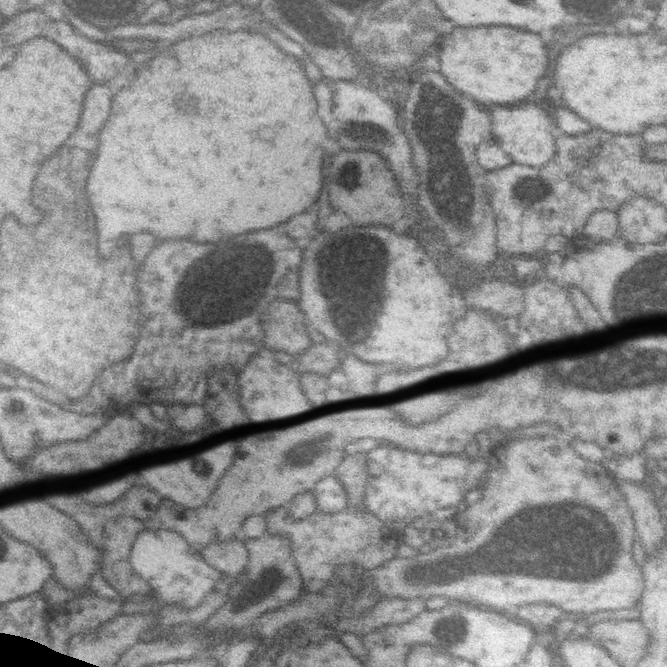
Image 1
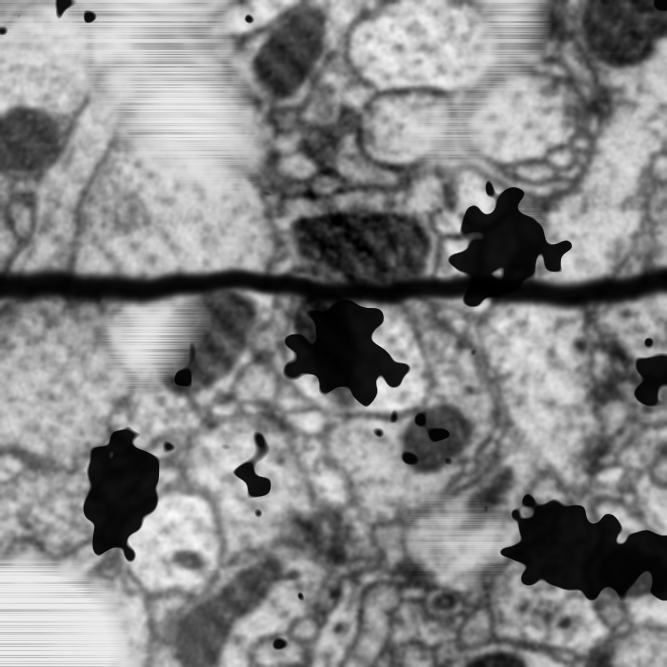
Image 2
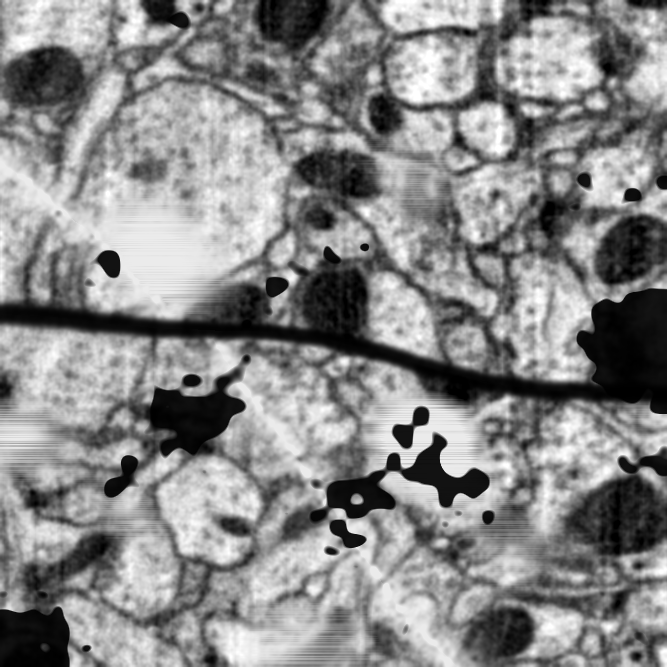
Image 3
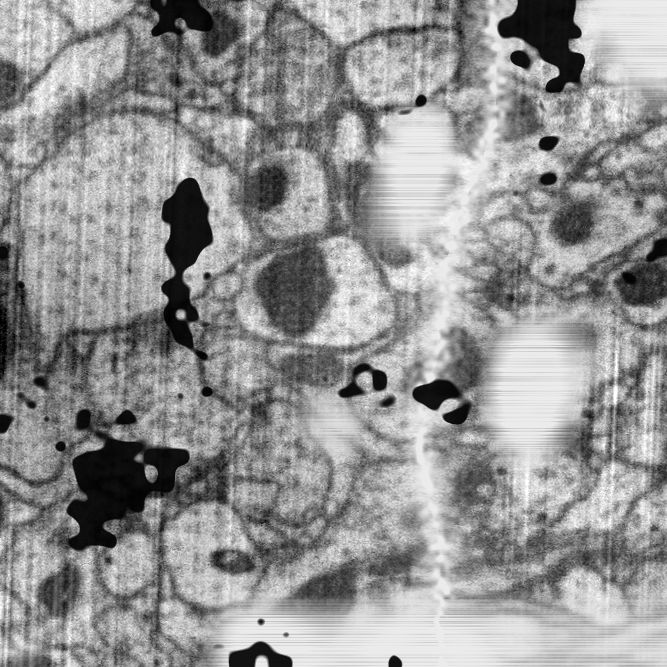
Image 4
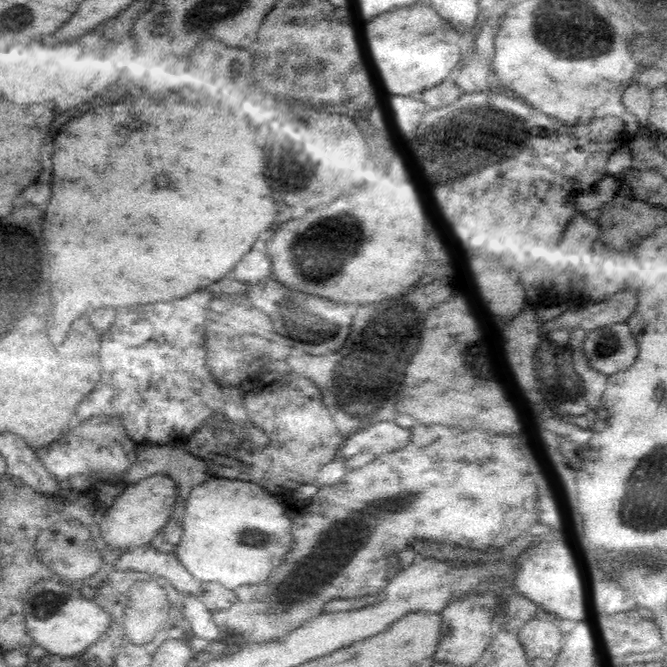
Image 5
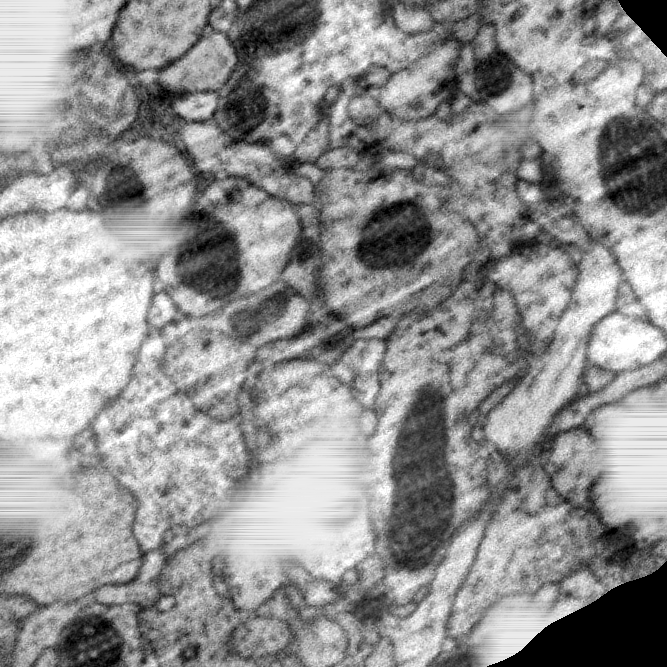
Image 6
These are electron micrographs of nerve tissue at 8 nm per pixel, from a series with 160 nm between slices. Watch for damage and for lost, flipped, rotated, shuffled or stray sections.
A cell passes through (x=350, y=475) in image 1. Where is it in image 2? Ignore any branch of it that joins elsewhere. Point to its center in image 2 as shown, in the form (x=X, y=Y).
(x=378, y=603)

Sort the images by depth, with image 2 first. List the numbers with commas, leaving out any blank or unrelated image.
2, 3, 1, 4, 6, 5

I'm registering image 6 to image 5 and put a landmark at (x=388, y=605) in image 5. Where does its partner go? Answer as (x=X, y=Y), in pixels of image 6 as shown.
(x=497, y=470)

